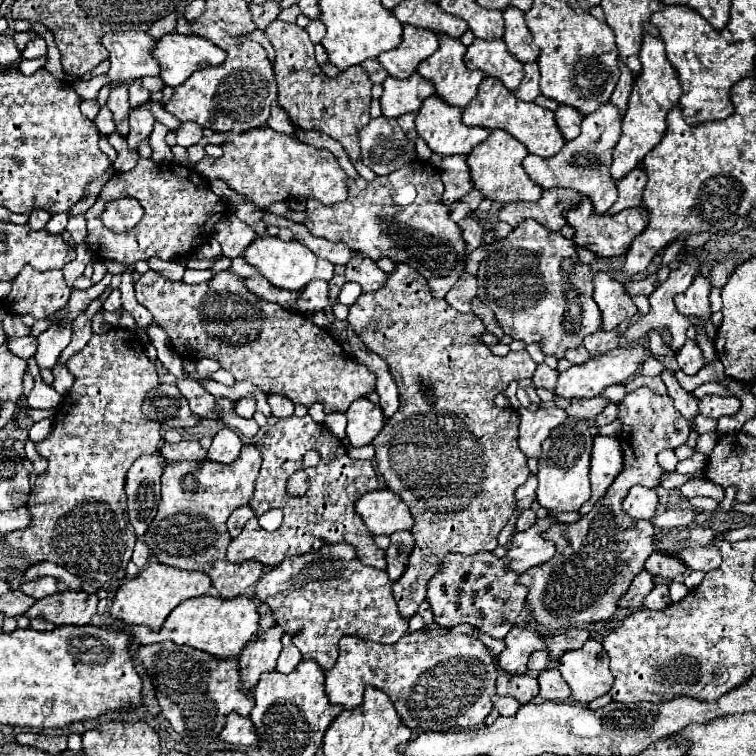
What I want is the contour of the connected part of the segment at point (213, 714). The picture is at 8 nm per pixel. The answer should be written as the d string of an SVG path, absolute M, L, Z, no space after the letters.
M174 642L140 646L136 658L152 678L162 714L188 746L210 744L222 732L230 712L248 716L254 706L254 696L238 690L238 658L212 658L212 654Z

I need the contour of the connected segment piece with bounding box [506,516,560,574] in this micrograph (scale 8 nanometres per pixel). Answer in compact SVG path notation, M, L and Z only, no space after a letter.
M546 516L542 520L538 520L532 528L524 530L524 532L516 532L508 544L508 558L512 558L510 562L510 570L524 574L528 568L540 566L548 560L554 558L556 554L556 546L554 542L544 540L544 532L554 526L560 524L554 516Z

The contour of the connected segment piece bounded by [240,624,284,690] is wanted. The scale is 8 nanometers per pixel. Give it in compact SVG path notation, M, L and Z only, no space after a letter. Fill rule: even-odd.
M274 624L270 630L258 634L246 650L240 654L240 688L242 690L252 690L264 672L272 672L276 666L276 658L282 650L280 638L284 630Z

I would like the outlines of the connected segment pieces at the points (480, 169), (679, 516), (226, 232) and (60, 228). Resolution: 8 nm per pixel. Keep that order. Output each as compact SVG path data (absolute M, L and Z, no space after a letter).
M492 130L490 136L468 154L468 168L472 174L474 188L482 190L486 198L498 200L502 204L516 200L536 202L544 190L540 186L534 186L534 182L530 182L530 176L522 170L522 160L526 156L526 146L522 146L522 142L518 142L512 134L504 130Z
M664 510L664 512L658 512L652 518L652 524L660 530L682 528L682 526L688 526L694 520L694 514L696 512L688 512L688 510Z
M228 214L222 222L218 222L214 230L214 238L220 242L224 256L236 258L250 246L256 234L250 226L240 222L234 214Z
M54 214L44 228L48 234L62 234L66 230L66 222L68 222L68 214Z

